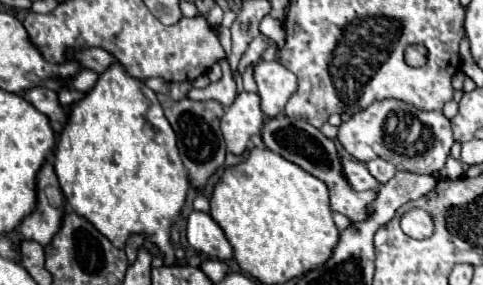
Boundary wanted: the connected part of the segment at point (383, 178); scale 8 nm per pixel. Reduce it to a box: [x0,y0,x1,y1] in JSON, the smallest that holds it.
[367,158,397,184]

